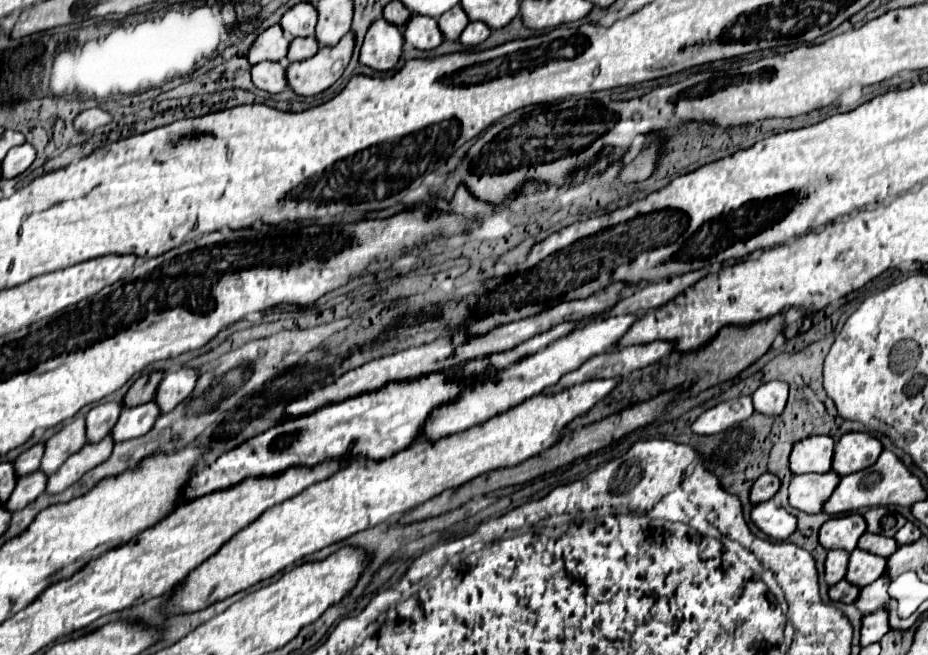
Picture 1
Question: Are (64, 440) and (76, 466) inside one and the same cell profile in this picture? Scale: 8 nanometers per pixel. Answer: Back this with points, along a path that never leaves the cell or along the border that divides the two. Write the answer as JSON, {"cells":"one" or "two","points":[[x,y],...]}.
{"cells":"two","points":[[48,477],[53,476],[70,456],[81,450],[84,444],[87,443]]}

